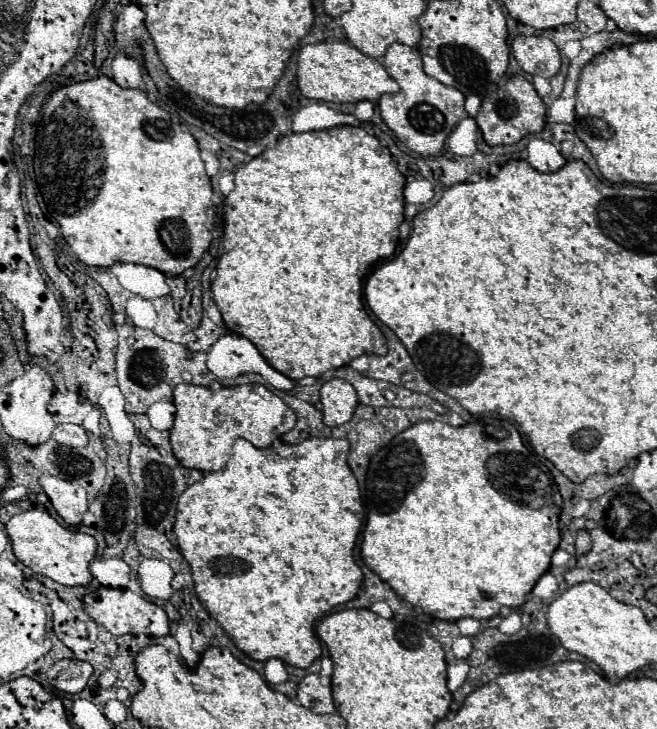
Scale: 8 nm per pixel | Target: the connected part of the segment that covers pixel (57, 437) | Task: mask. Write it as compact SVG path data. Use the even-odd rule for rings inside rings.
M72 423L56 425L52 439L54 439L56 443L64 445L64 447L70 447L70 449L82 449L82 447L88 443L88 437L86 437L84 427L72 425Z

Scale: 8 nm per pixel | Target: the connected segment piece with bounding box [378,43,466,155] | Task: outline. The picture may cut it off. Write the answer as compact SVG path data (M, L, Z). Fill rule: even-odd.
M392 43L384 55L384 67L398 83L398 93L384 93L378 99L378 111L386 125L396 133L396 137L414 153L420 155L436 155L448 135L452 133L452 127L464 119L464 95L456 91L454 87L448 87L422 71L420 55L414 47Z

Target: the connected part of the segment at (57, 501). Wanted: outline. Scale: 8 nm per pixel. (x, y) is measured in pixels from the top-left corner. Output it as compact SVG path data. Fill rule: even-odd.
M42 475L40 485L50 497L54 511L62 517L66 525L80 525L84 513L88 511L88 499L84 487L74 481L66 481L54 475Z

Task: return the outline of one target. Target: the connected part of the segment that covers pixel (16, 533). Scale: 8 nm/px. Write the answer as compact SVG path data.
M32 507L28 511L10 517L4 527L8 537L12 539L16 557L34 573L40 573L60 585L70 585L70 587L86 585L92 579L88 571L88 565L96 553L96 541L92 535L82 531L70 531L42 507Z

